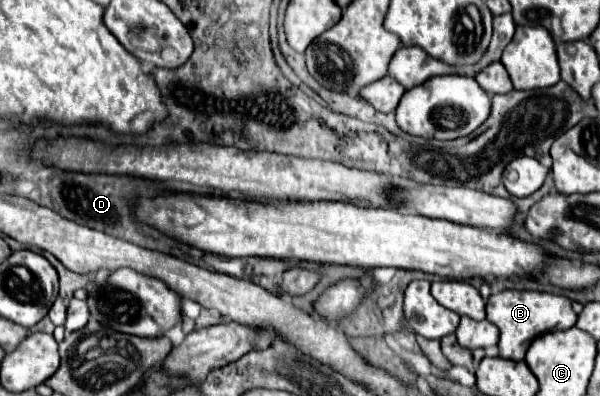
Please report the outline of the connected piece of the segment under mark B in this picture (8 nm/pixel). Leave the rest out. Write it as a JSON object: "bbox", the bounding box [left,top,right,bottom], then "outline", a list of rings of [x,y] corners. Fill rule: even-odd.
{"bbox":[486,290,578,360],"outline":[[[502,290],[488,298],[486,318],[494,322],[500,330],[500,356],[508,360],[524,360],[532,340],[550,330],[568,330],[576,324],[578,316],[572,310],[572,300],[548,292],[520,292],[520,290]]]}

